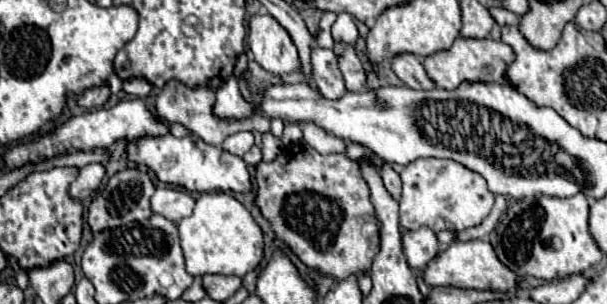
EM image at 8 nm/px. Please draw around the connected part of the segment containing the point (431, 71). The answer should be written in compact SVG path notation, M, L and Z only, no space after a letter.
M458 38L450 50L436 52L424 58L424 68L428 76L446 90L456 90L462 82L496 82L506 74L506 66L514 62L514 50L504 42L496 42L492 38L474 40L474 38Z

